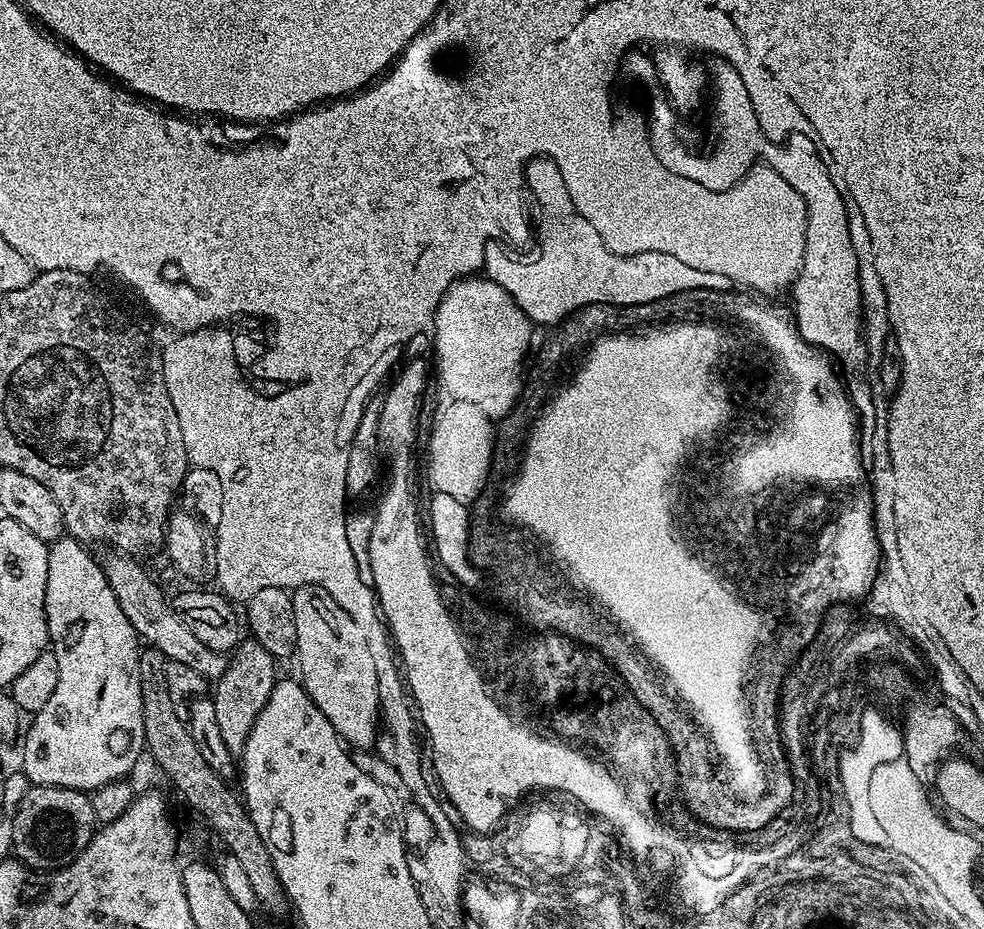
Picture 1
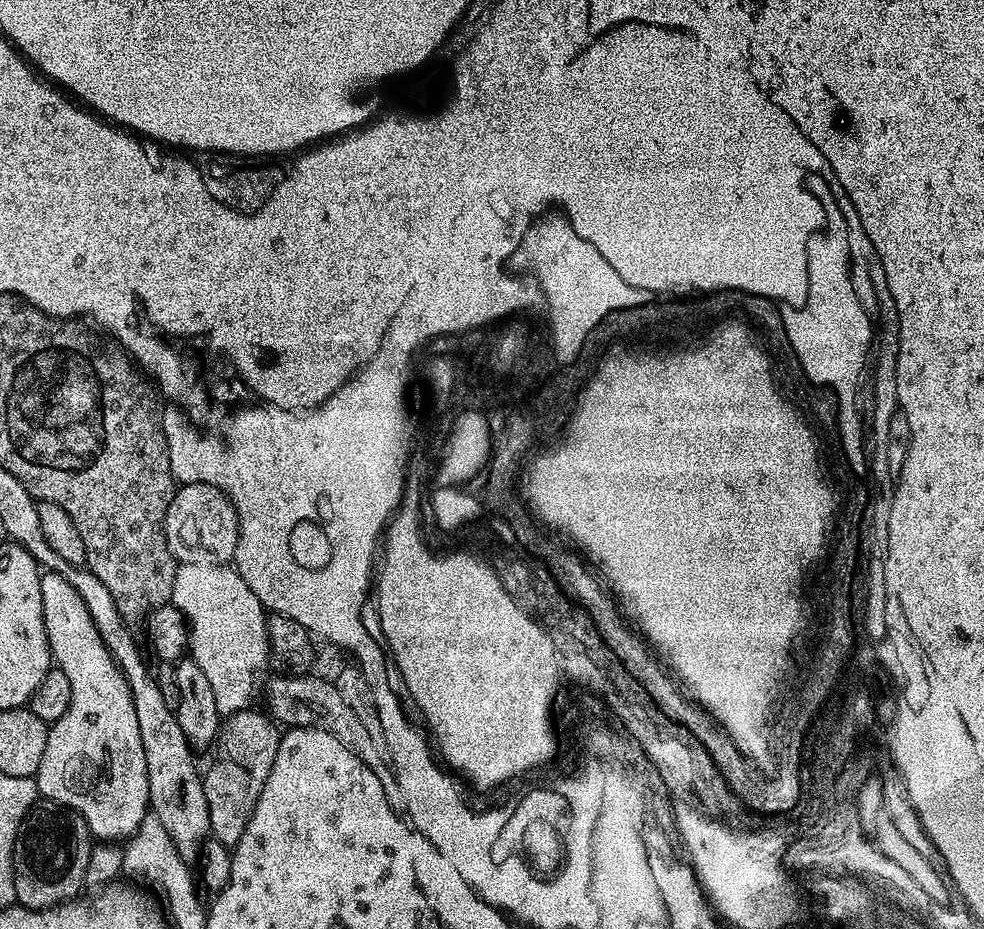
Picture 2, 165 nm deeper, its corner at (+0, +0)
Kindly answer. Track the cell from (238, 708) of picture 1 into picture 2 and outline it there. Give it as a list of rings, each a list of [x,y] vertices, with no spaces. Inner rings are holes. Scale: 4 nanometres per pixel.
[[[245,710],[235,712],[220,725],[220,734],[215,741],[217,760],[203,773],[206,790],[206,806],[210,806],[211,839],[229,846],[235,846],[242,838],[250,818],[254,814],[254,806],[258,806],[258,798],[262,794],[262,786],[266,786],[266,778],[270,778],[270,770],[274,766],[274,758],[280,754],[281,729],[271,715],[263,711]]]

